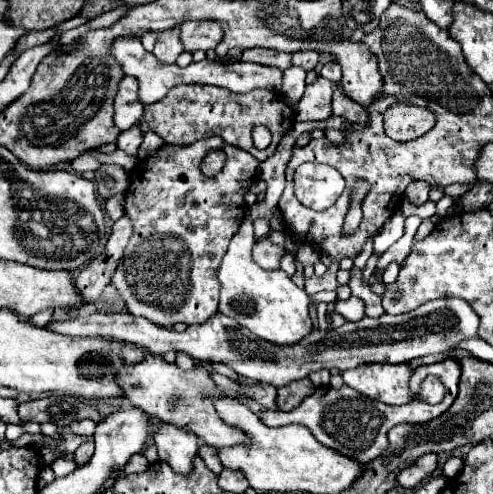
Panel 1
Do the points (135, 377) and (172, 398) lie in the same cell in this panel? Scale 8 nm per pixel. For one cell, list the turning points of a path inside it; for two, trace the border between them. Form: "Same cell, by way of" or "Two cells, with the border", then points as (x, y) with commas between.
Same cell, by way of (159, 384)

